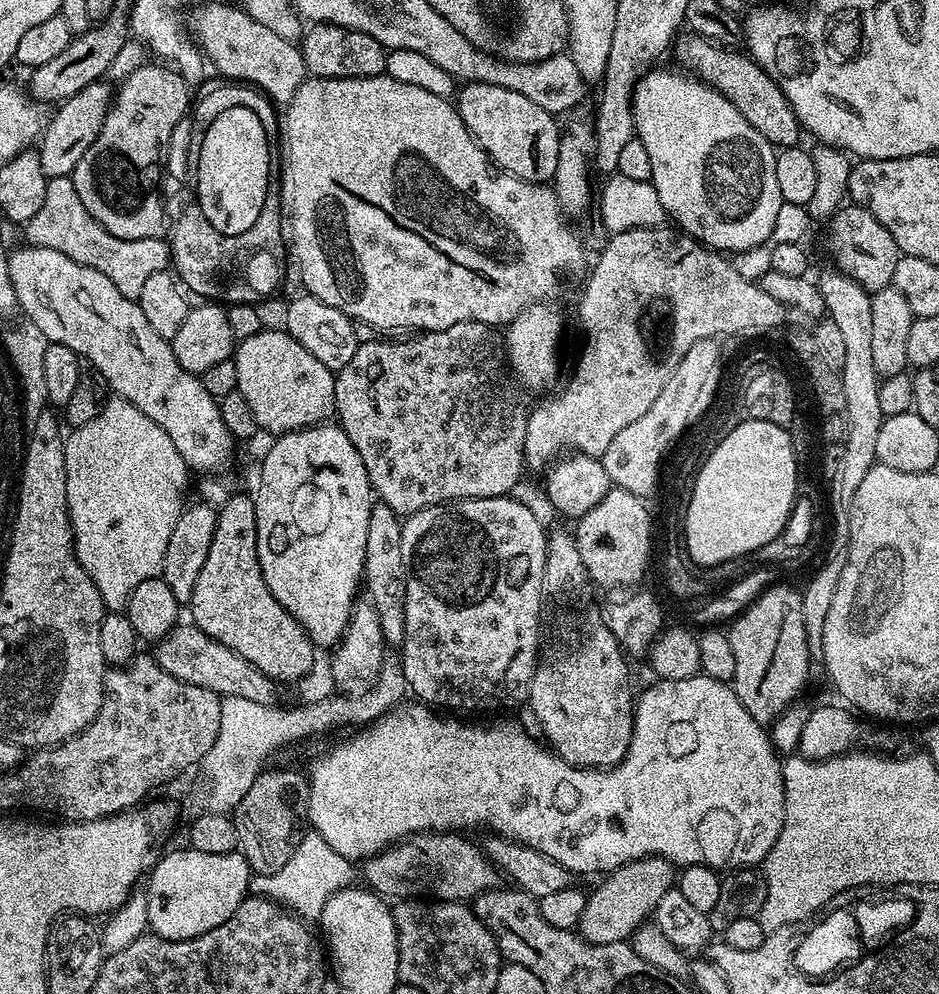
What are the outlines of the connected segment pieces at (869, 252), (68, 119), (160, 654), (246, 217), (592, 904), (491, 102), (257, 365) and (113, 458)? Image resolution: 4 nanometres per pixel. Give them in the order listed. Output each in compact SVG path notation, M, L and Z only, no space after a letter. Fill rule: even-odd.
M849 203L847 207L838 209L828 224L828 248L840 263L837 264L839 271L858 282L870 294L889 287L894 278L894 266L898 266L902 255L899 246L890 230L886 230L886 226L882 226L868 208L854 203Z
M98 79L63 101L55 109L57 112L50 116L47 121L42 132L42 139L39 141L41 144L38 144L40 161L45 176L51 178L53 176L72 175L74 165L80 161L82 154L86 154L86 150L94 142L94 138L98 138L98 130L102 130L104 115L112 107L113 95L113 85L103 79Z
M190 622L177 625L160 641L155 643L152 657L167 673L173 674L179 680L202 686L221 697L234 696L247 698L250 702L263 705L276 704L277 685L275 681L261 672L250 662L246 662L229 647L223 646L216 639Z
M224 112L216 124L206 124L204 137L198 140L200 156L200 195L204 209L216 228L240 232L256 220L260 200L264 200L264 132L252 112Z
M644 856L614 869L601 880L604 881L593 892L587 893L588 901L586 910L582 910L578 934L588 944L622 944L655 913L658 898L662 898L662 894L666 894L674 886L674 864L673 861L663 860L660 856Z
M468 82L459 89L459 96L462 122L466 122L472 135L498 167L523 180L548 182L555 177L562 128L556 125L557 117L553 113L530 102L526 94L506 90L497 84Z
M262 330L239 341L234 348L238 366L236 391L246 398L257 429L264 431L265 428L271 434L297 432L300 428L327 421L336 407L333 369L322 366L322 362L318 362L318 358L314 358L314 354L287 330L279 331Z
M105 399L100 413L81 428L73 428L64 441L66 450L66 502L72 523L72 541L76 543L78 562L90 574L102 594L108 612L124 612L128 596L136 586L155 580L164 571L166 542L186 507L184 491L188 488L188 464L174 450L170 434L152 422L128 400Z

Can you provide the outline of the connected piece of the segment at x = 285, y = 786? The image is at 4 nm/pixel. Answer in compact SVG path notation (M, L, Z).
M276 768L273 772L262 773L261 776L259 773L253 779L250 790L246 790L246 798L242 798L242 802L236 808L234 819L242 854L247 858L248 867L252 869L253 873L258 876L269 876L282 870L282 866L286 866L286 862L294 854L308 824L307 775L303 771L291 772L288 768Z

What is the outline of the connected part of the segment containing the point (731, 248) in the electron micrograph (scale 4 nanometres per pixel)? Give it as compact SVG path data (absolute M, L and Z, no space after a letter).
M659 68L645 72L636 83L632 113L636 119L635 139L646 146L652 167L650 183L658 190L665 217L679 231L721 254L748 252L759 244L767 245L778 222L778 210L785 204L774 174L777 149L721 92L691 74Z

